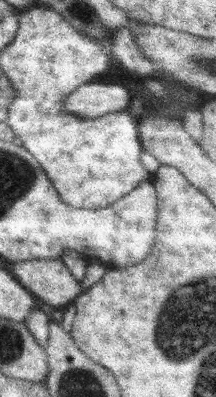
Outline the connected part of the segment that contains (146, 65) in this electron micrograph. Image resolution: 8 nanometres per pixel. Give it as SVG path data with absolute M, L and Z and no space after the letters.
M117 28L111 34L110 42L113 47L114 60L119 62L123 68L141 77L152 79L156 77L155 64L141 53L141 49L135 43L131 28Z

